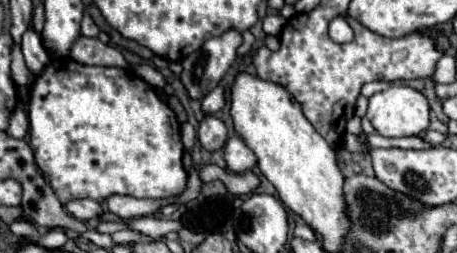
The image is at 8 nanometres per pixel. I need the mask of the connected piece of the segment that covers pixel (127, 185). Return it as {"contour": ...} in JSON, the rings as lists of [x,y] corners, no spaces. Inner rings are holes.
{"contour":[[[71,57],[51,59],[51,63],[33,83],[29,123],[29,145],[35,151],[37,167],[63,205],[81,197],[89,197],[103,205],[111,195],[161,199],[181,195],[187,187],[187,171],[181,163],[183,143],[175,113],[157,97],[151,85],[147,85],[143,79],[133,79],[123,69],[87,67]]]}

